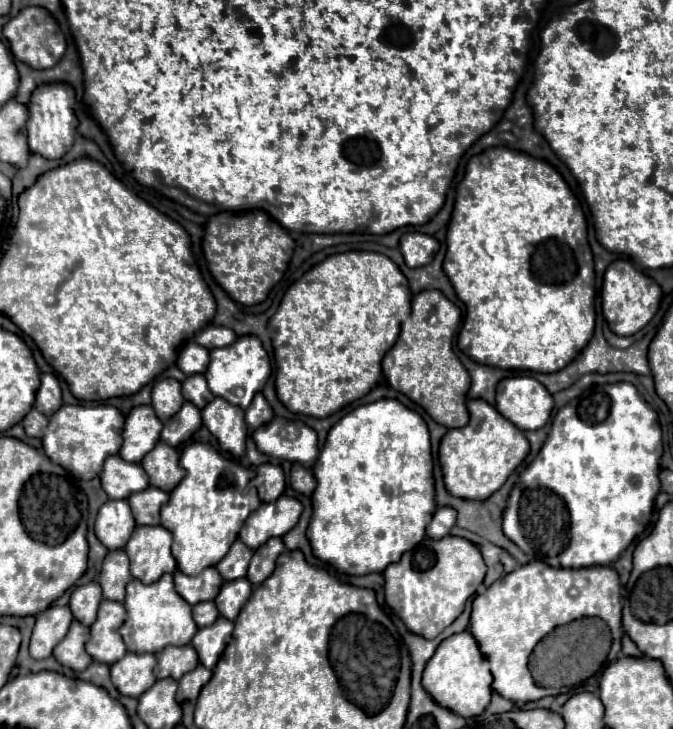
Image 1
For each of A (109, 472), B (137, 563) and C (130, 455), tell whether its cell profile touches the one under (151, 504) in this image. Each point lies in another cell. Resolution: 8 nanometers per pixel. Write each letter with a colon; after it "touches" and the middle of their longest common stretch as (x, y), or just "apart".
A: touches (137, 491)
B: touches (147, 524)
C: apart

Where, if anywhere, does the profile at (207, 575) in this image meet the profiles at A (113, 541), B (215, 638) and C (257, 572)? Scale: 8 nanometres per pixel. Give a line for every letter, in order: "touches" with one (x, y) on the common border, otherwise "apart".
A: apart
B: apart
C: apart

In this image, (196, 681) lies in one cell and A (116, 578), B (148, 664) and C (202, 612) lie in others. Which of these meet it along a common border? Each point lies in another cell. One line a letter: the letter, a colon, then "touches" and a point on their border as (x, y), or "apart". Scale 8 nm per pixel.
A: apart
B: apart
C: apart

